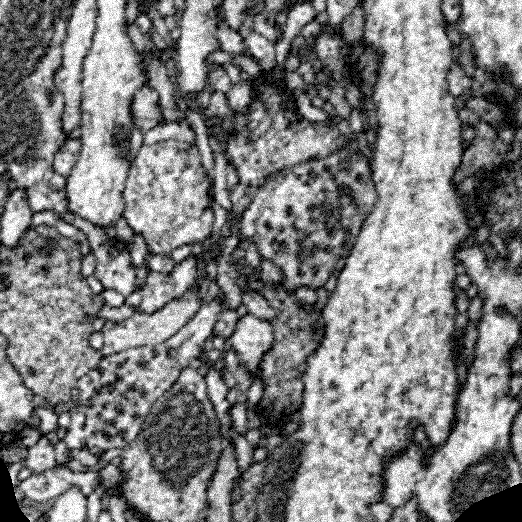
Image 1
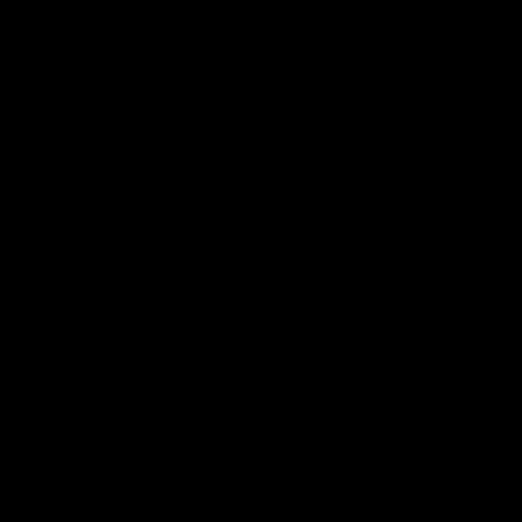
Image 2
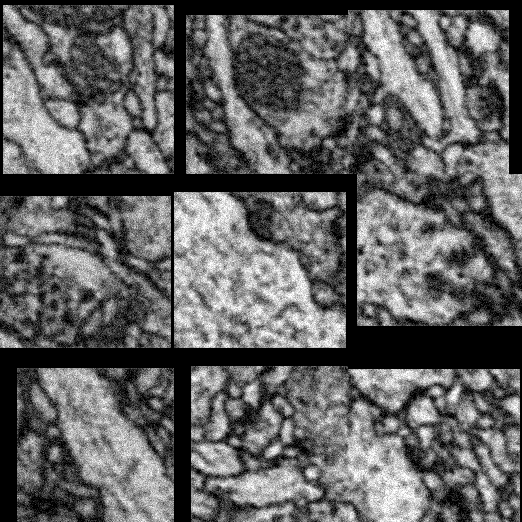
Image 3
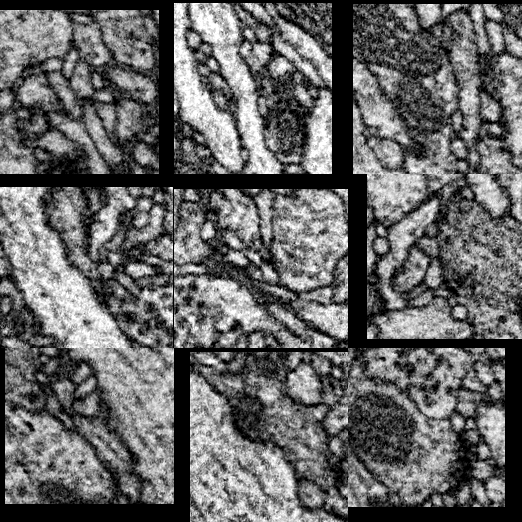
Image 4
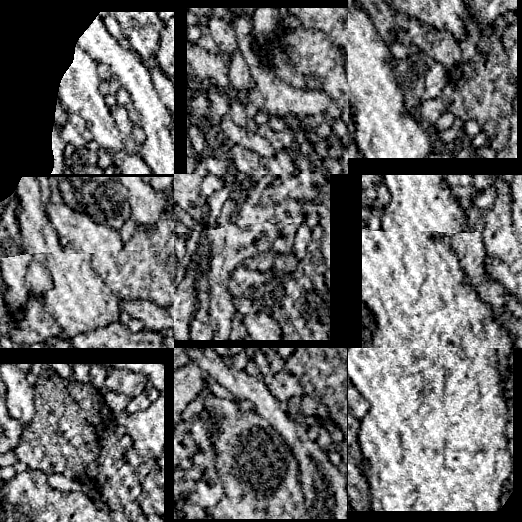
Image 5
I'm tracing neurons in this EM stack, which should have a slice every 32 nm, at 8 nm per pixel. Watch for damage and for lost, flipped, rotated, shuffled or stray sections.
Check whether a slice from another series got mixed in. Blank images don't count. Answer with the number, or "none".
none

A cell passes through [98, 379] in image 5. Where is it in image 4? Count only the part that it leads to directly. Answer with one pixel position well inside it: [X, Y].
[428, 245]

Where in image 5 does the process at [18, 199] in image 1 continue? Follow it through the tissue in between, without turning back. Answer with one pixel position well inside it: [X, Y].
[19, 393]

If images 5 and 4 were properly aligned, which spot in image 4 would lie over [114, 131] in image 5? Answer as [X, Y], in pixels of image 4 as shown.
[231, 82]

